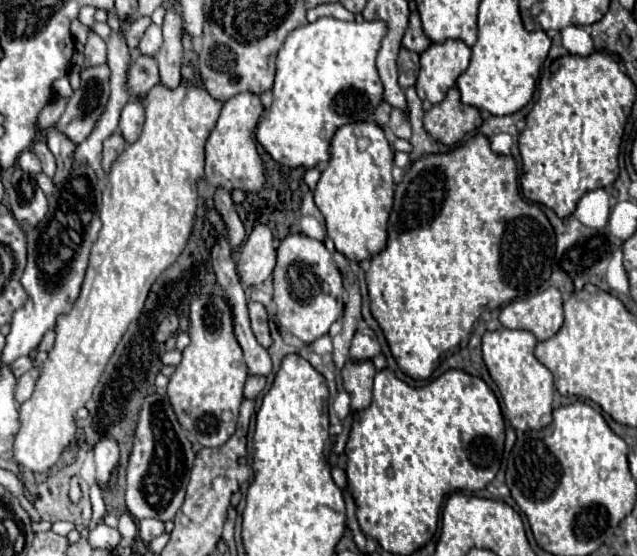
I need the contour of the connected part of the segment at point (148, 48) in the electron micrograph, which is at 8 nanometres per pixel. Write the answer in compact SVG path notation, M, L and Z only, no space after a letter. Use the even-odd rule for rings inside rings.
M151 23L151 27L145 31L145 35L143 35L143 37L141 37L141 41L139 41L139 51L141 51L141 55L157 57L157 53L159 53L159 49L161 49L161 45L163 45L161 27L157 27L157 25L153 25L153 23Z

